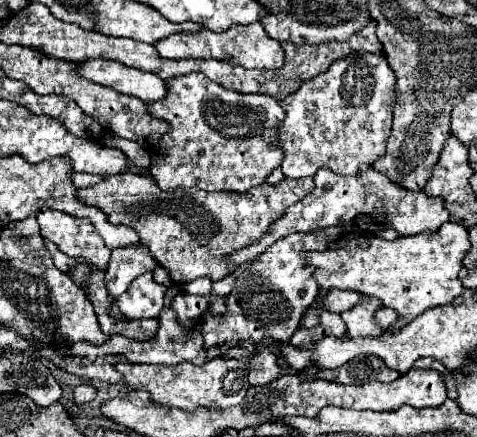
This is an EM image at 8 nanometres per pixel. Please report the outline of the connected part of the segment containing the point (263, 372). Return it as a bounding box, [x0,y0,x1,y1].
[200,220,363,386]

